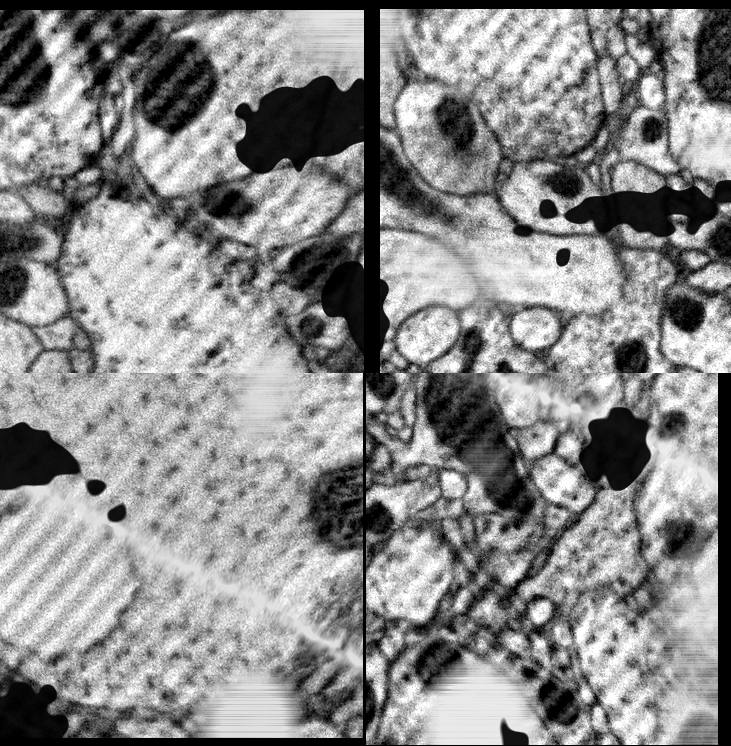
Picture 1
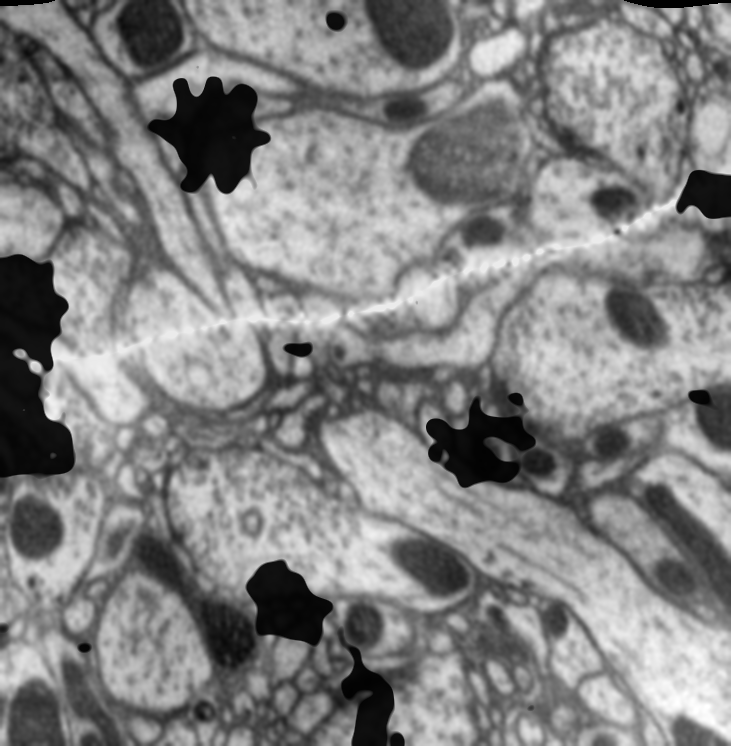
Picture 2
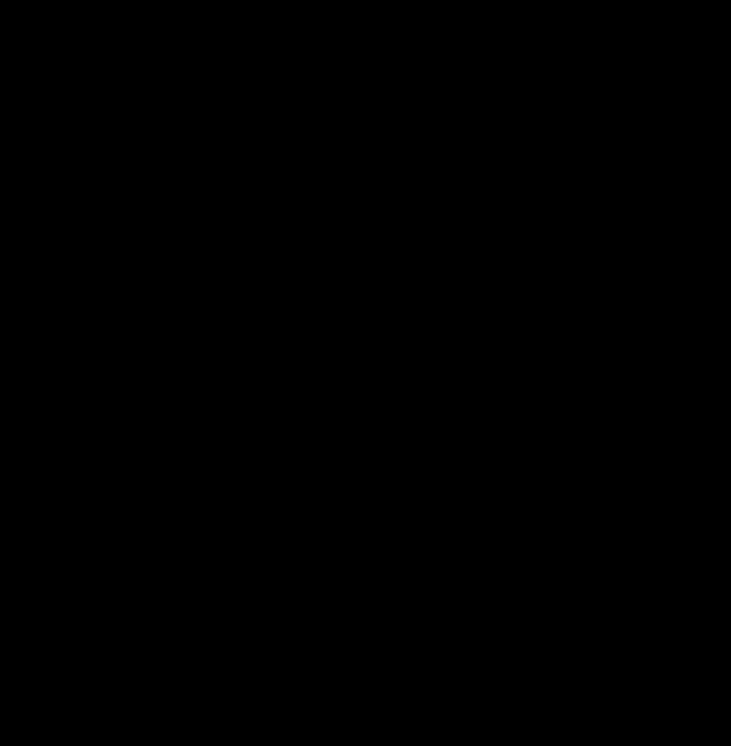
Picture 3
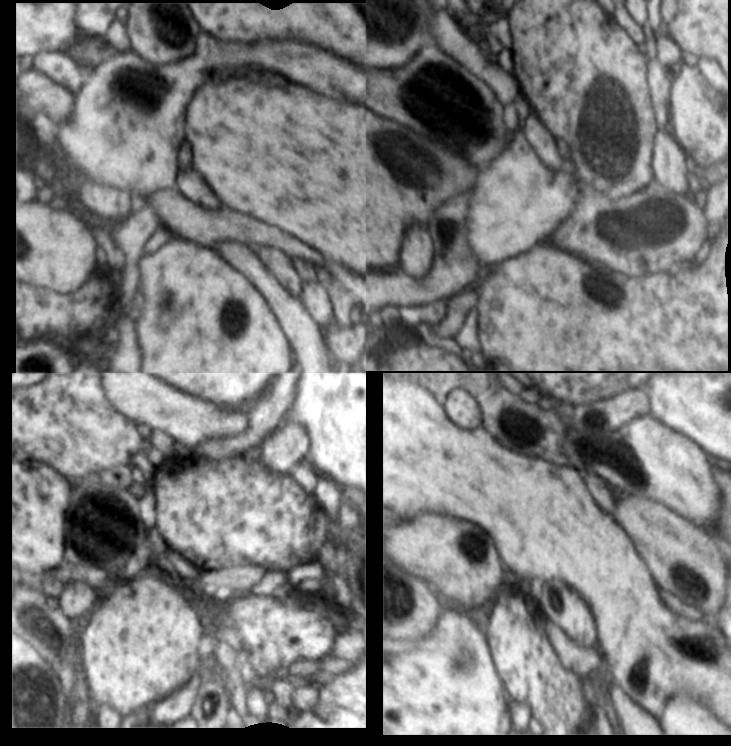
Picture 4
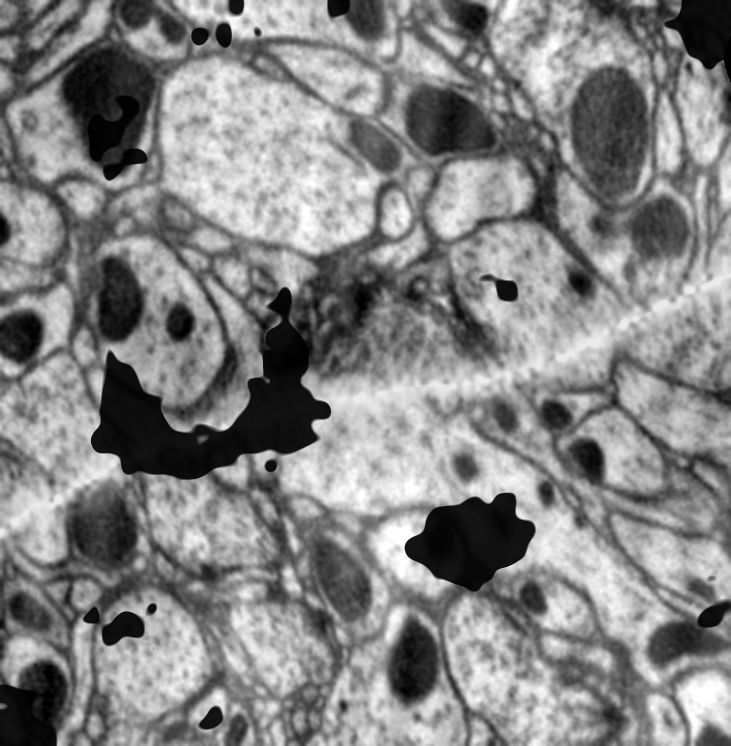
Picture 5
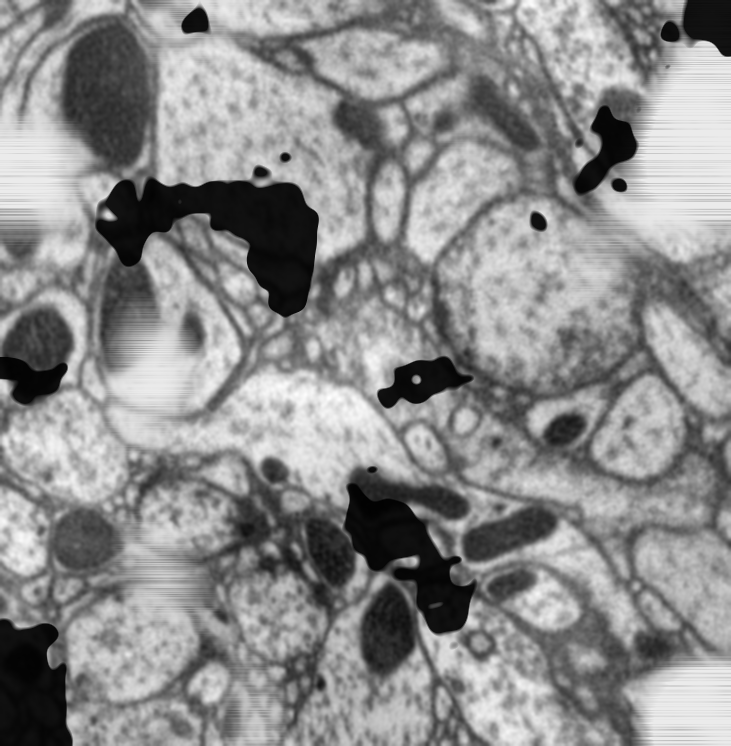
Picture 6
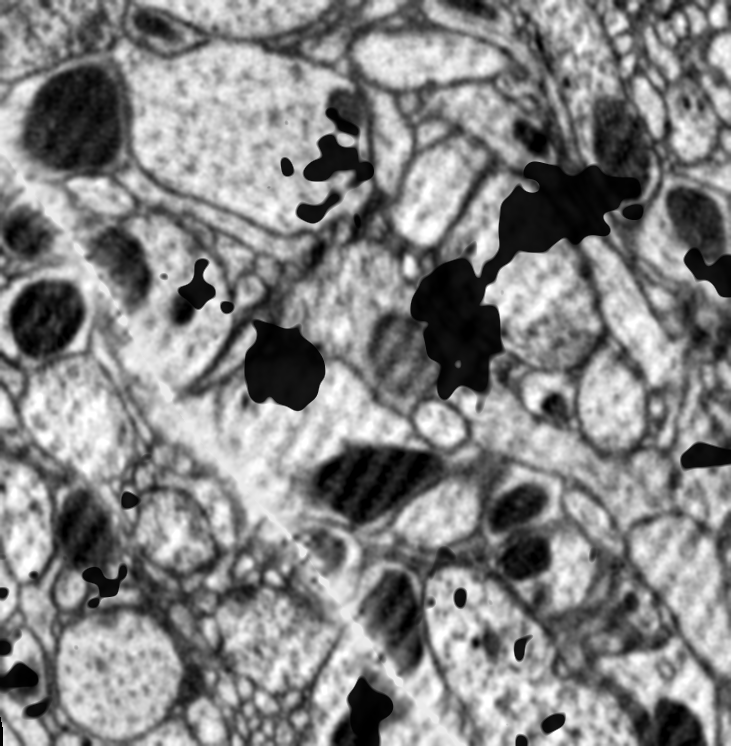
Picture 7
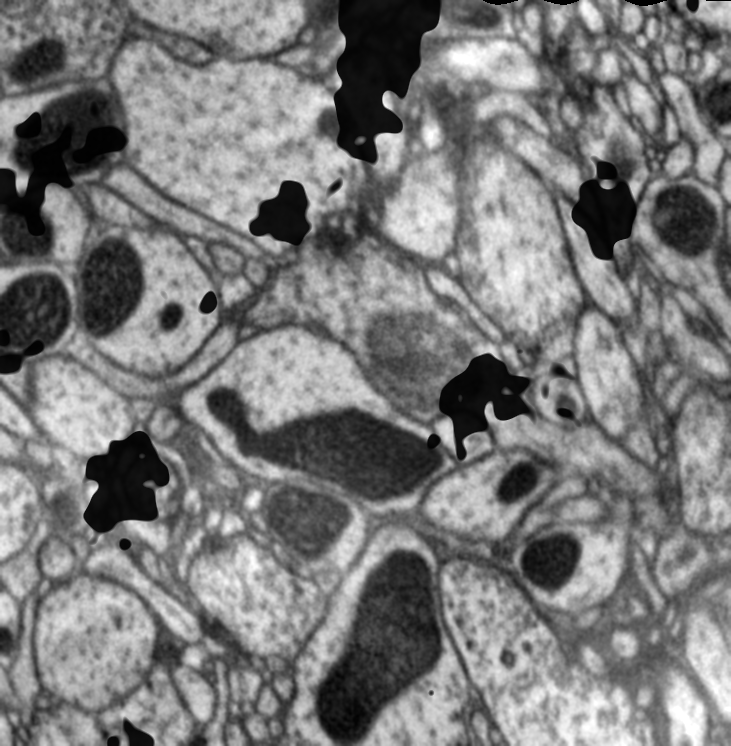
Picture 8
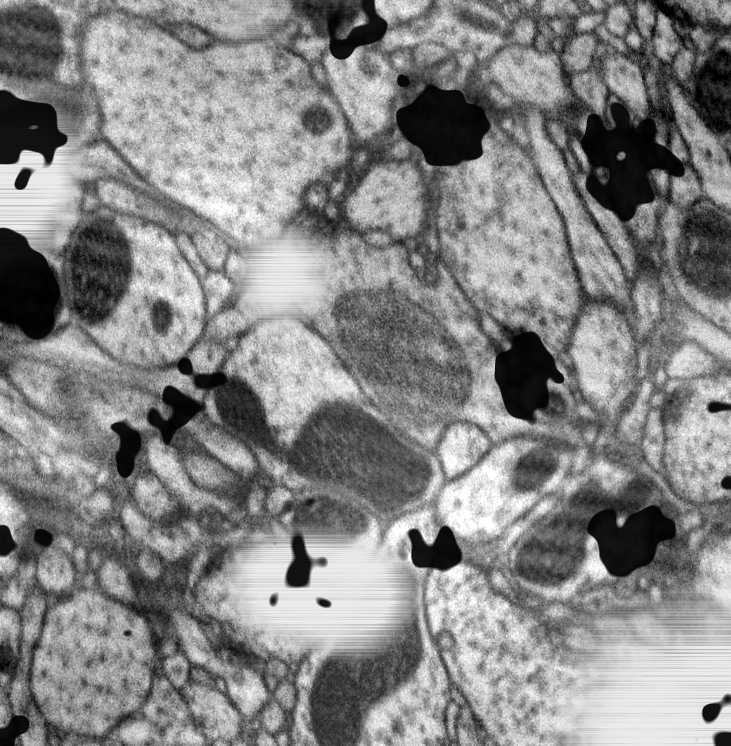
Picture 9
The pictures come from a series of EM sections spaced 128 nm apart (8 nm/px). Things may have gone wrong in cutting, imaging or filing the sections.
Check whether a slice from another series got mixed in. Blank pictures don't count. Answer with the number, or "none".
1

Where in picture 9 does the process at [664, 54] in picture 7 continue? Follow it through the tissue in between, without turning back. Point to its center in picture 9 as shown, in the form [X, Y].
[711, 162]

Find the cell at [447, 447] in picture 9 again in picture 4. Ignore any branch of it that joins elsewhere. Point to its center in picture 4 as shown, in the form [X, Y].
[461, 408]

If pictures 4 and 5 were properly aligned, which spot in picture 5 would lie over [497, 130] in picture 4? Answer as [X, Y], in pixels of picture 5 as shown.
[483, 132]

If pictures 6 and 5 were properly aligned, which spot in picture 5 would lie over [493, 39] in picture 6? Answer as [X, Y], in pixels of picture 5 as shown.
[465, 70]

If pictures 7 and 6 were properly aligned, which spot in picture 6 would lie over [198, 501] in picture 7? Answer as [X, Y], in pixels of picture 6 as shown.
[205, 481]

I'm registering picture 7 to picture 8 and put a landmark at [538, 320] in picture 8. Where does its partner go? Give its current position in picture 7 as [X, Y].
[523, 318]

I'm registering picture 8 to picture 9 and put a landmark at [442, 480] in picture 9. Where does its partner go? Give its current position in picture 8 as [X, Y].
[442, 467]

